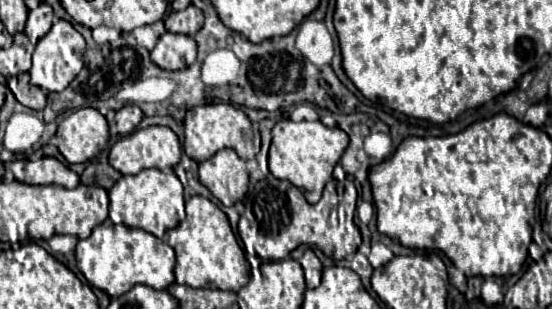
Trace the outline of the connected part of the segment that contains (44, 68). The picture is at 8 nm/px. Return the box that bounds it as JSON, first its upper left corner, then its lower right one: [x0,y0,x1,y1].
[29,20,85,92]

